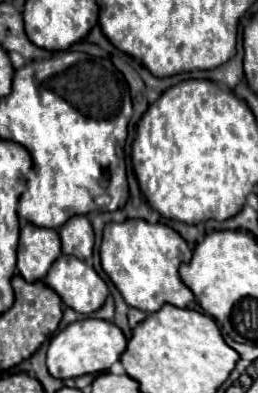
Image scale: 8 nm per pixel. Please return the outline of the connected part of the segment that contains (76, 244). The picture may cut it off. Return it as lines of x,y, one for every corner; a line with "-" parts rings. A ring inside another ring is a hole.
73,215
59,229
61,251
79,259
89,259
93,253
93,227
87,215

